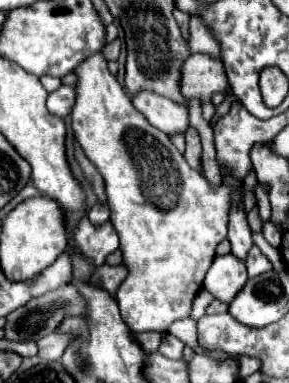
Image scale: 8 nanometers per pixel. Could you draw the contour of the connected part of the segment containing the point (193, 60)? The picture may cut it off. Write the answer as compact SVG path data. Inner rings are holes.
M191 54L183 68L181 78L181 92L185 98L197 98L203 106L203 118L213 118L213 104L211 96L217 92L225 92L229 88L225 80L223 62L215 56L205 54Z

